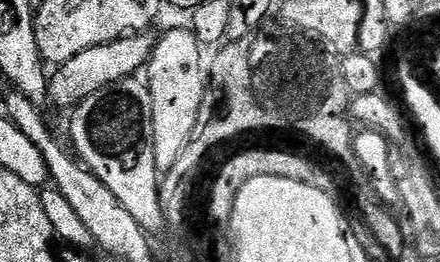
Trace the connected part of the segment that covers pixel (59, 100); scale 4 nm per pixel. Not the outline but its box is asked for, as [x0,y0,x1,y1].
[48,33,154,108]

